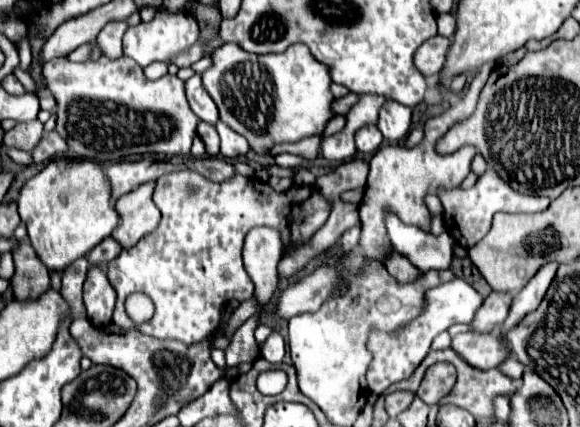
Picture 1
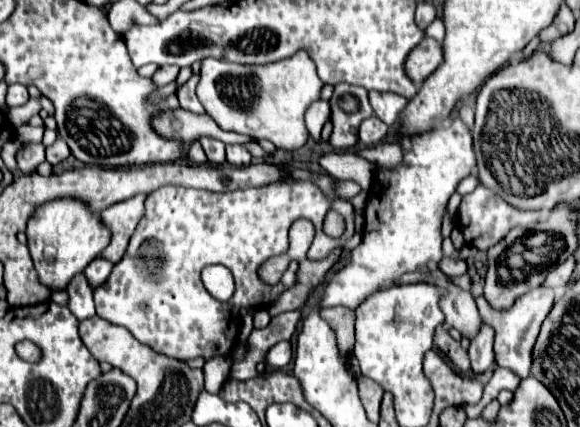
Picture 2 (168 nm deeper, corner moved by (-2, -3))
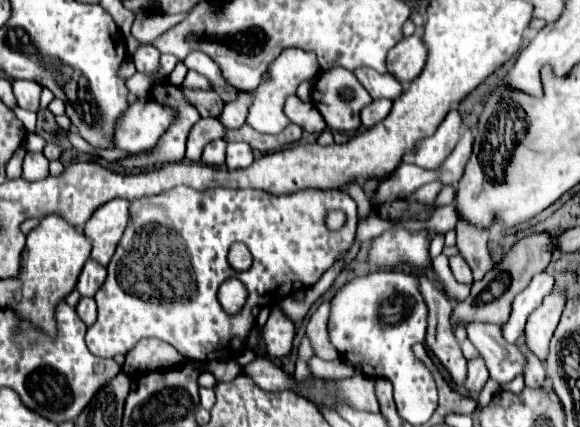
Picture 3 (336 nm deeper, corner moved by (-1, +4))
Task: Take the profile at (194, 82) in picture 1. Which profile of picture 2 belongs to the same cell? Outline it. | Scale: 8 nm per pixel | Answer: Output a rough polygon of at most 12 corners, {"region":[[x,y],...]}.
{"region":[[198,75],[178,89],[182,109],[206,113],[196,97]]}

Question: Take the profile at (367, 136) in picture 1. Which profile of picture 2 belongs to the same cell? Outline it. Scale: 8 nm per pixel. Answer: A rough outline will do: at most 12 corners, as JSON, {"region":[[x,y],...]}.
{"region":[[372,115],[360,125],[360,143],[376,145],[388,131]]}

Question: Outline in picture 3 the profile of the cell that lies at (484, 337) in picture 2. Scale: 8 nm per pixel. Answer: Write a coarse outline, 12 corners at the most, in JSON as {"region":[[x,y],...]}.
{"region":[[483,358],[467,362],[465,388],[477,396],[489,378]]}

